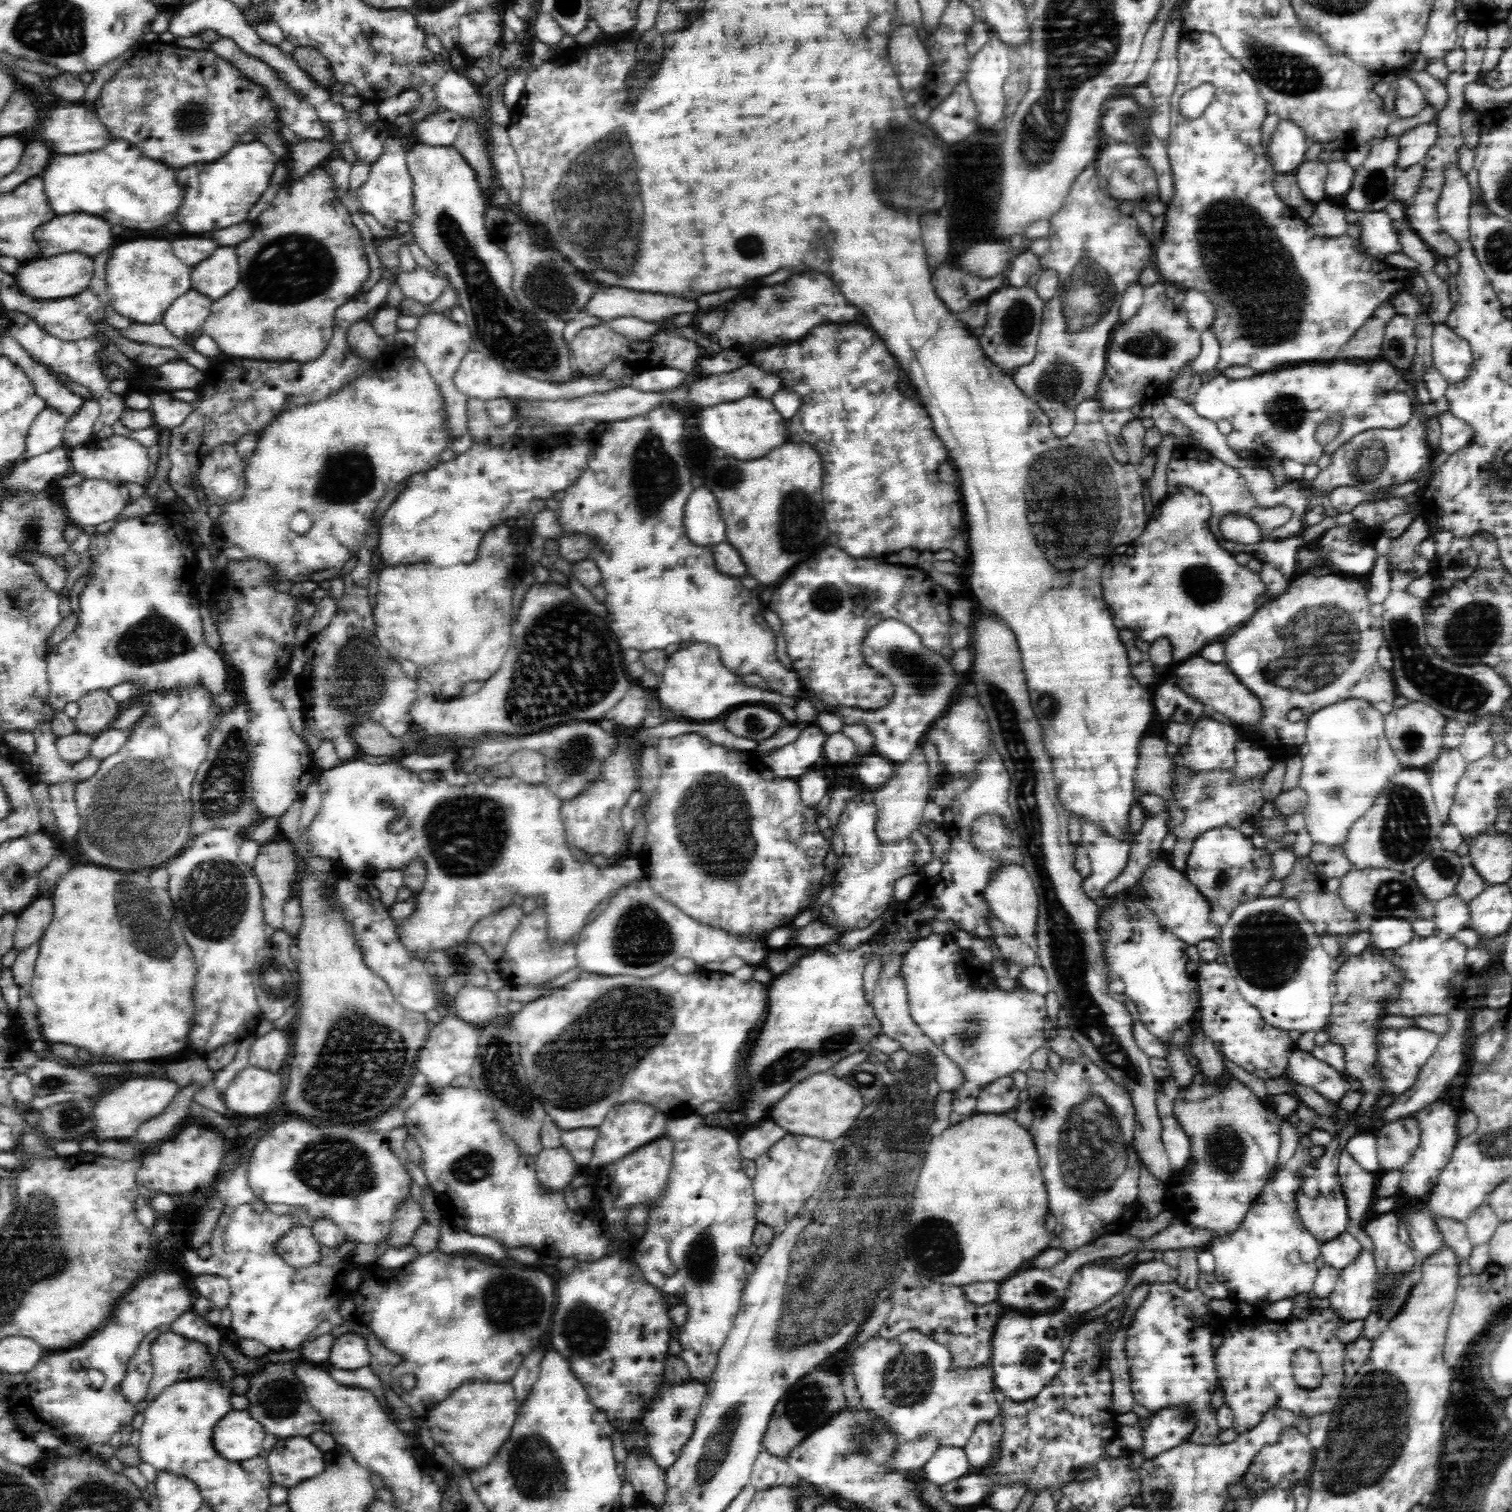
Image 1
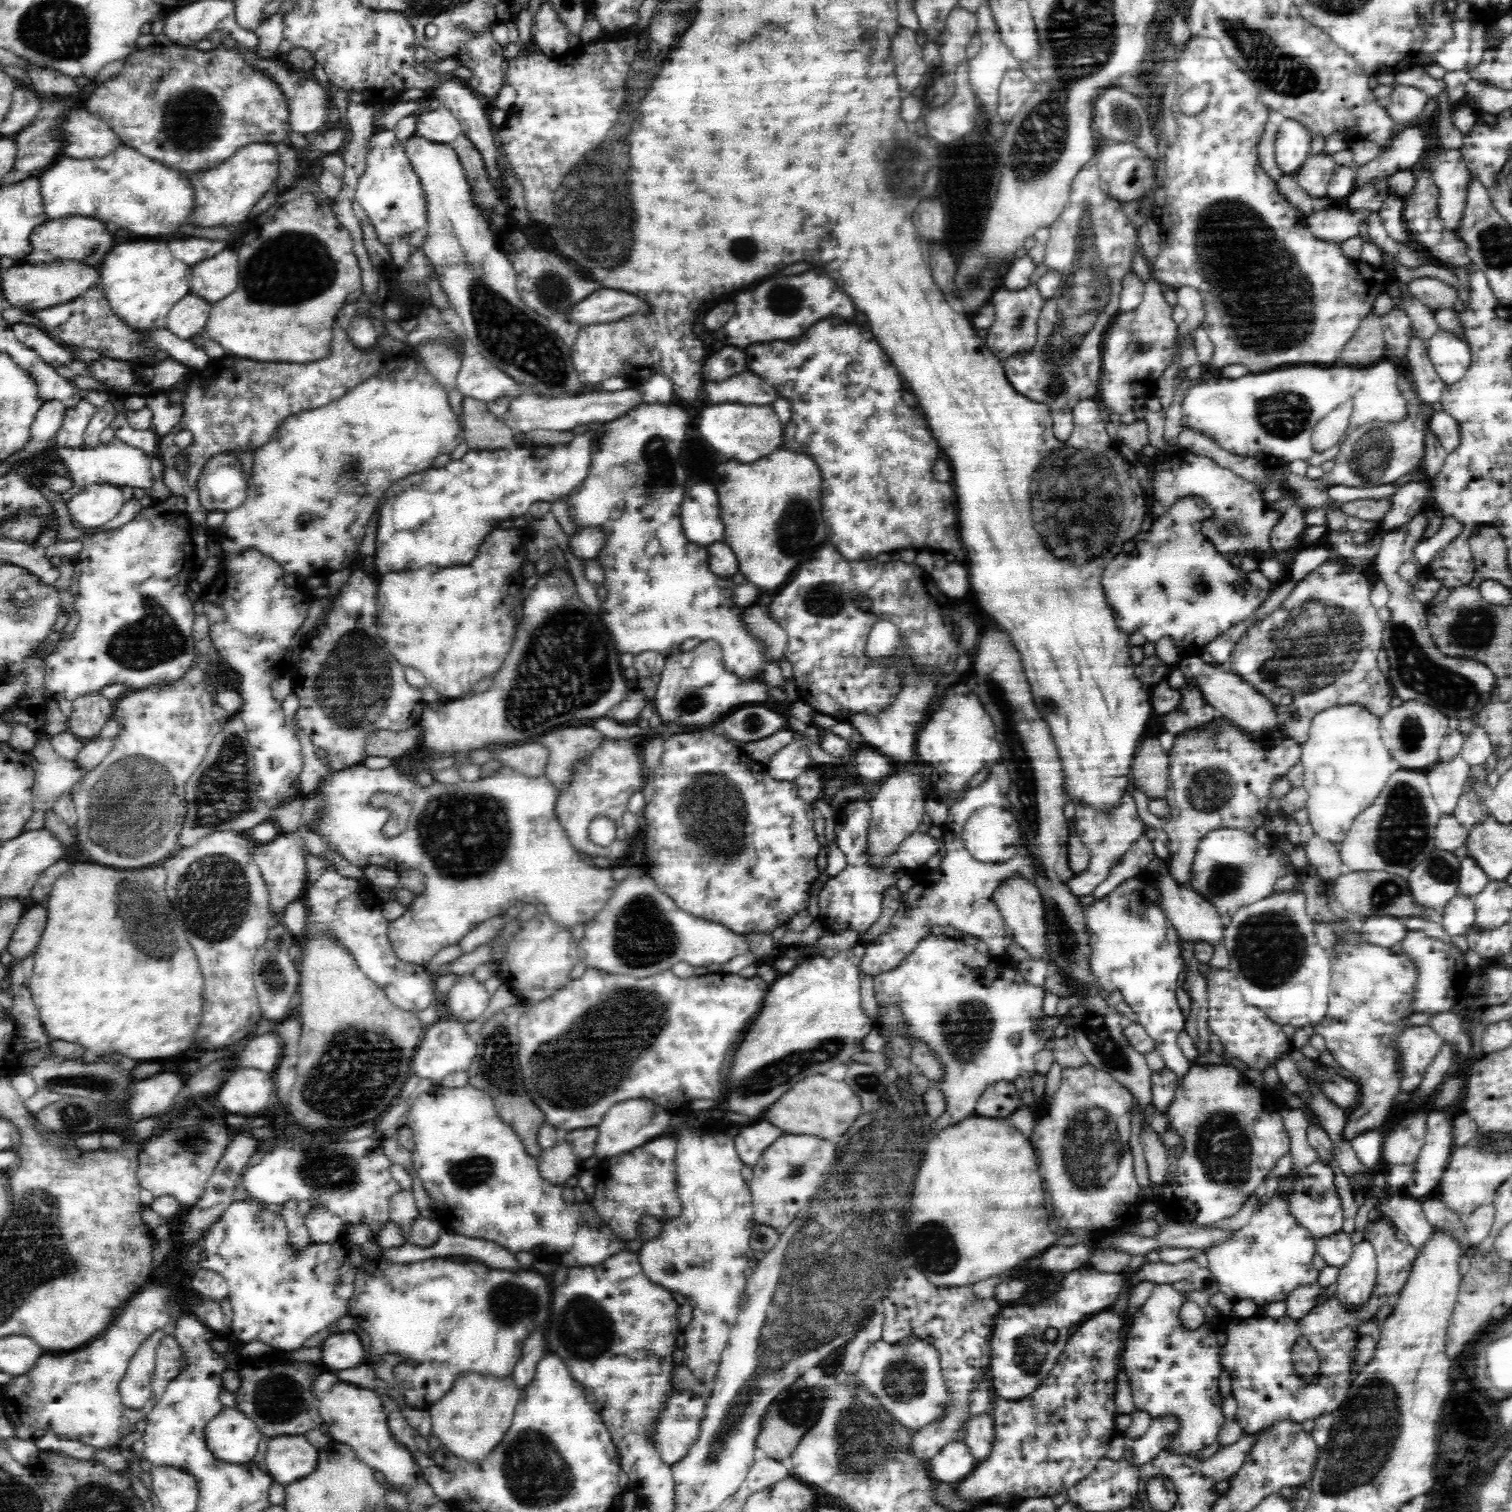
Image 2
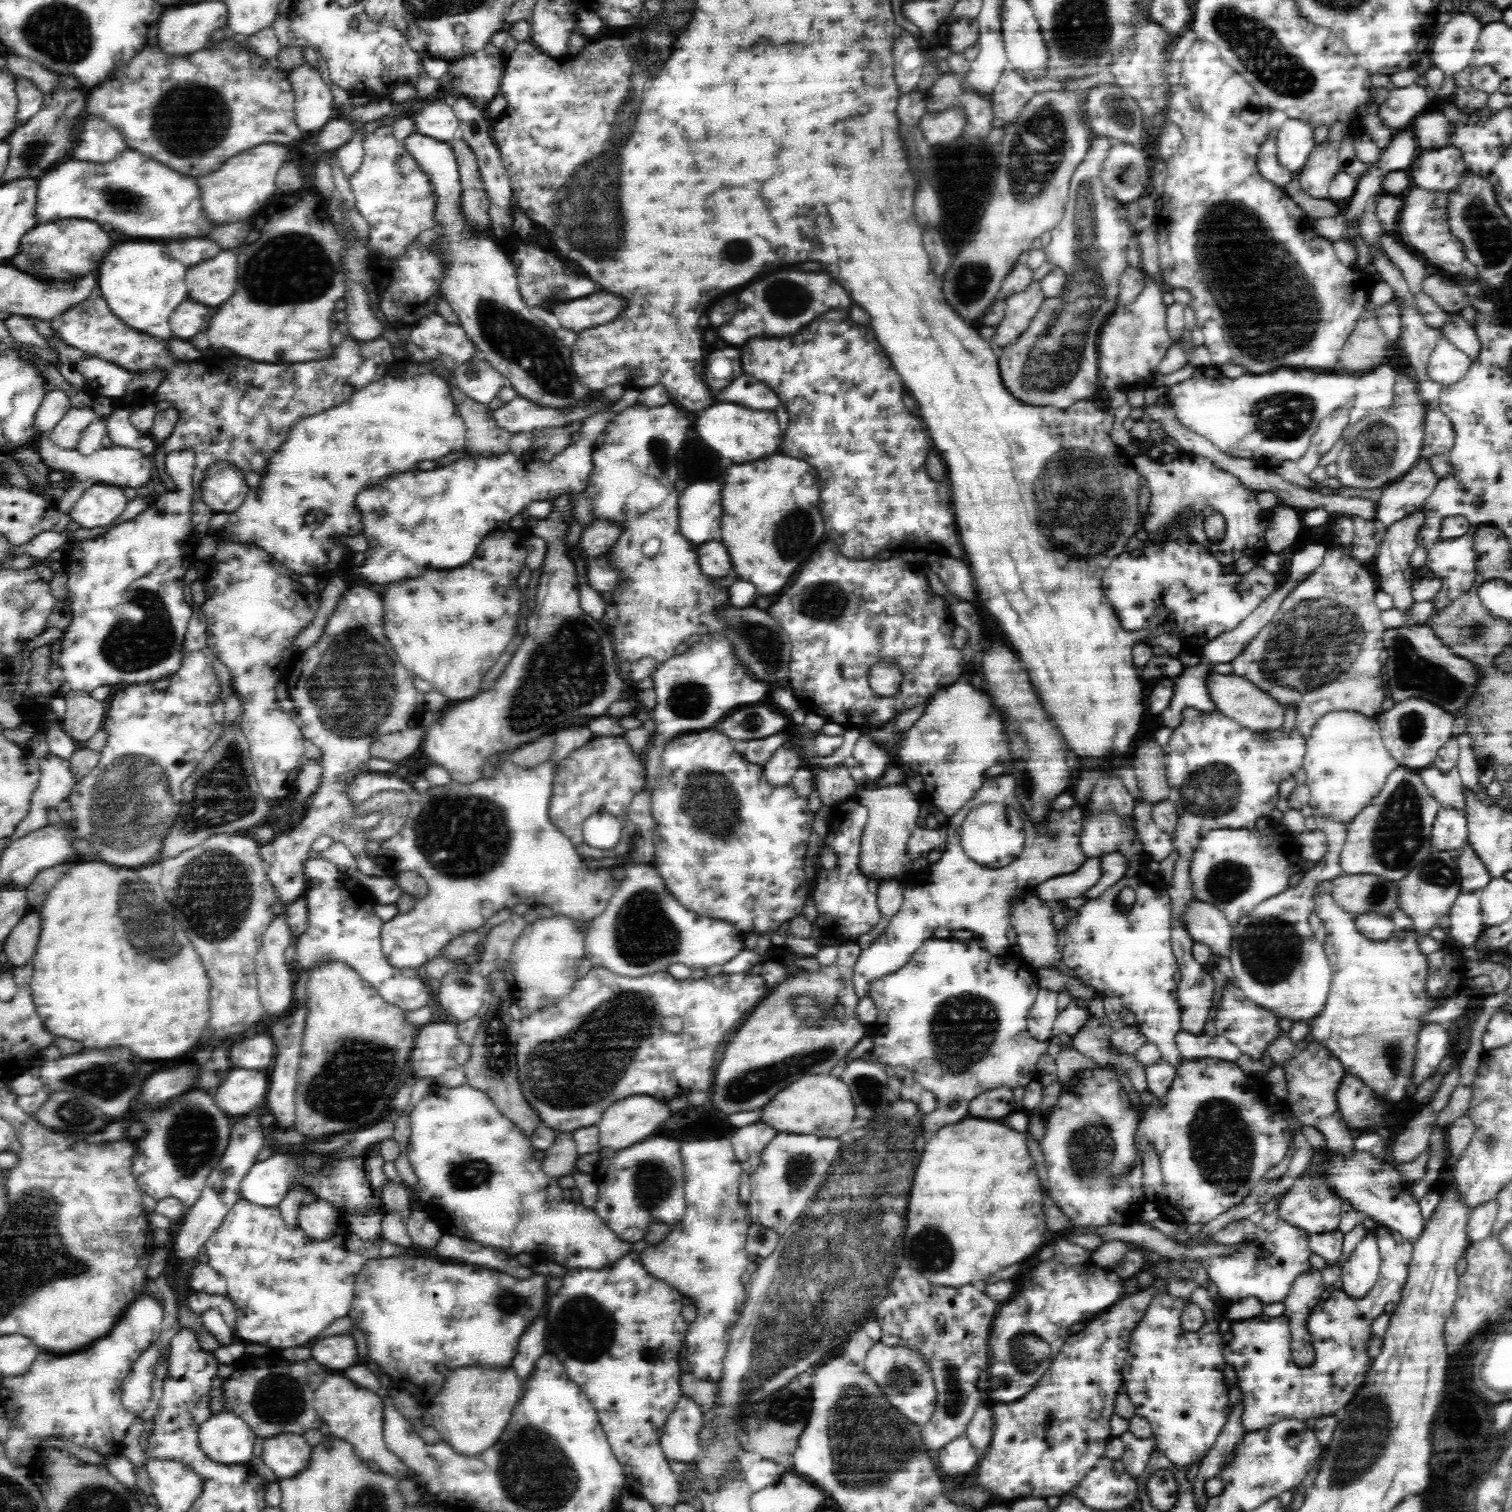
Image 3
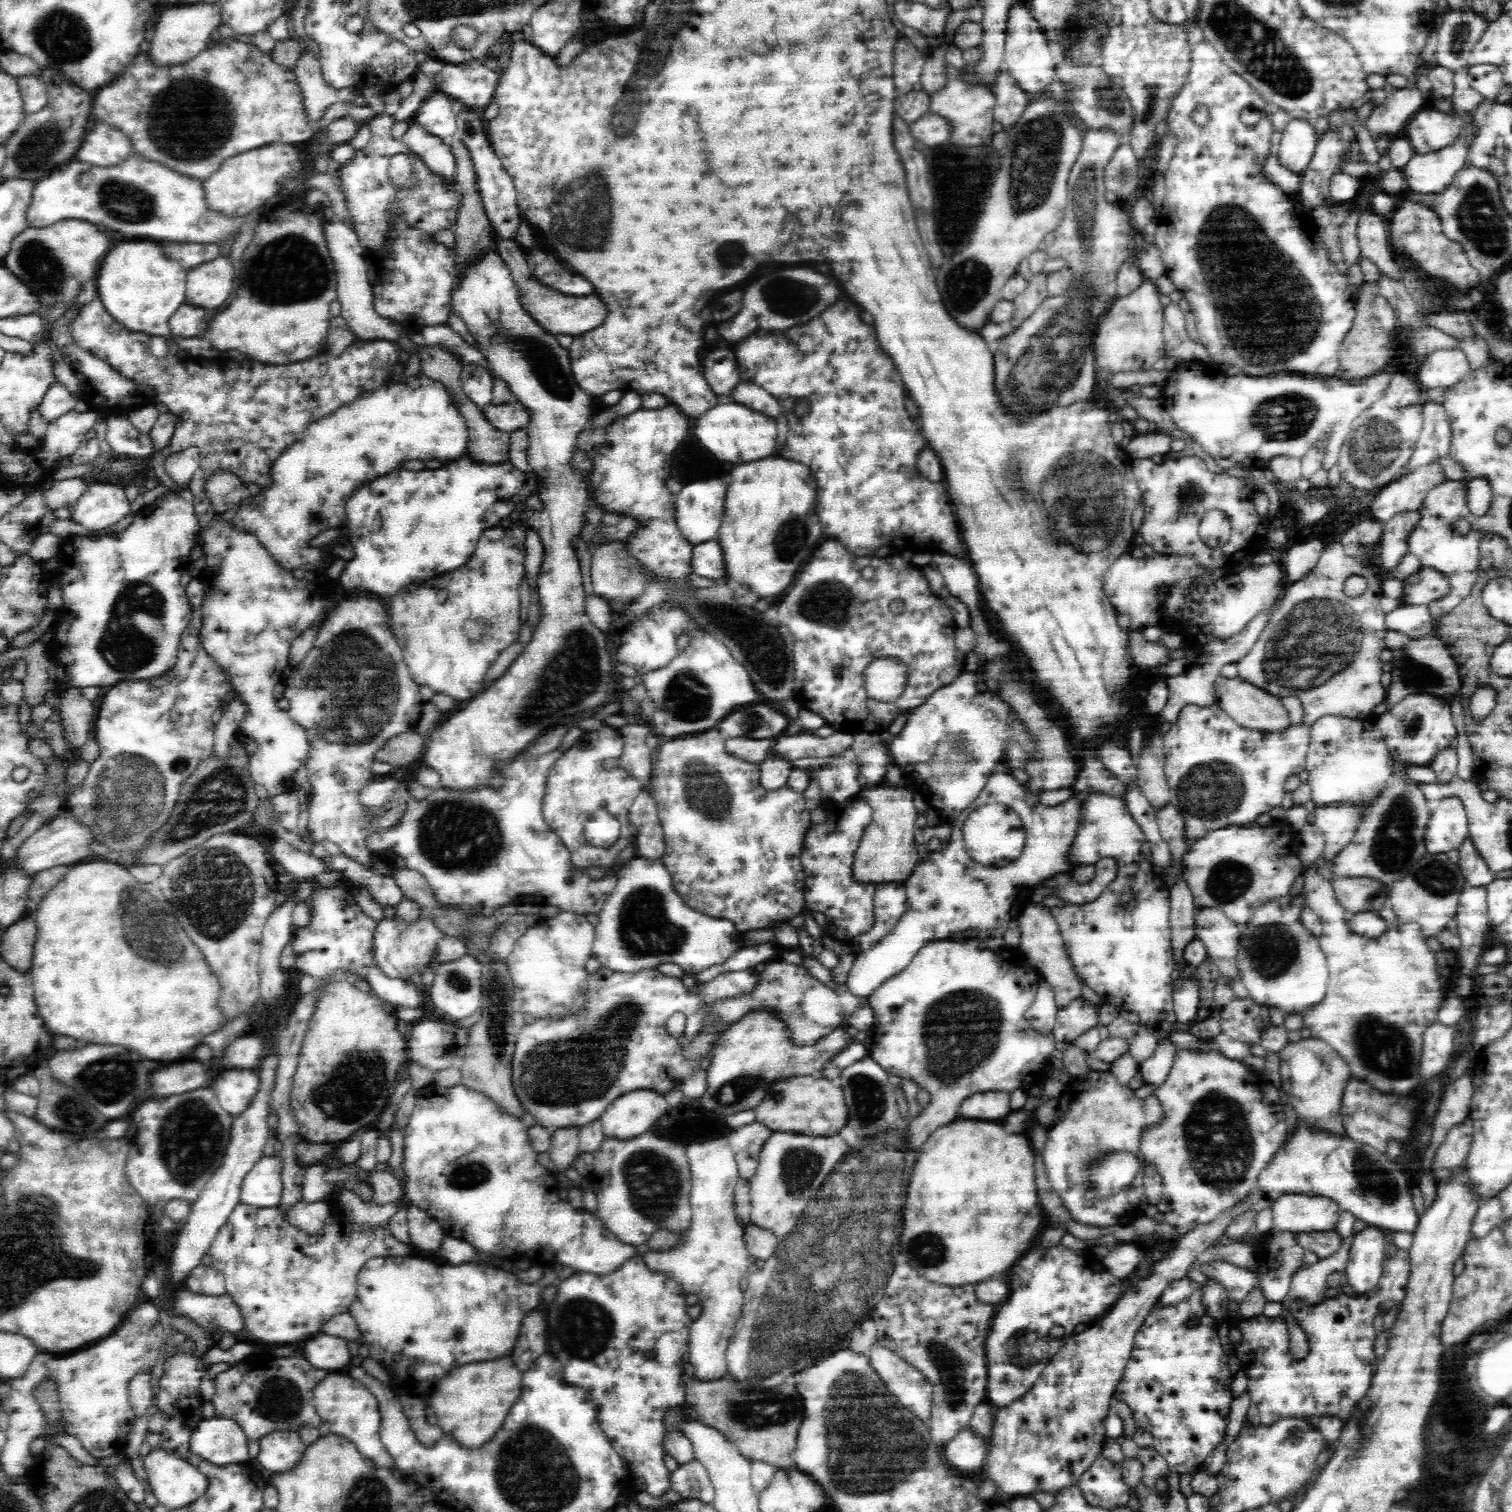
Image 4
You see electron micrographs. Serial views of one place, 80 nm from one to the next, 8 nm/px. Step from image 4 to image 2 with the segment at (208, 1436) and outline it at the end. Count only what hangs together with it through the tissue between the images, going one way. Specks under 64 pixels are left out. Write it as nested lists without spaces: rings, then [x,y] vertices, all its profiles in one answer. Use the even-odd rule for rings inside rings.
[[[223,1408],[204,1430],[208,1451],[214,1458],[233,1465],[252,1461],[261,1435],[256,1423],[234,1408]]]

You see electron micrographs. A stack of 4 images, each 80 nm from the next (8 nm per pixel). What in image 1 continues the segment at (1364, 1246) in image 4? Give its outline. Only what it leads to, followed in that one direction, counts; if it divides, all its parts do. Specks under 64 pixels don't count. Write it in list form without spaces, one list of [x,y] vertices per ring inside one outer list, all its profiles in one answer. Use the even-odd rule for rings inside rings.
[[[1361,1248],[1361,1253],[1339,1271],[1335,1287],[1325,1303],[1345,1322],[1365,1320],[1375,1309],[1376,1278],[1375,1256]]]

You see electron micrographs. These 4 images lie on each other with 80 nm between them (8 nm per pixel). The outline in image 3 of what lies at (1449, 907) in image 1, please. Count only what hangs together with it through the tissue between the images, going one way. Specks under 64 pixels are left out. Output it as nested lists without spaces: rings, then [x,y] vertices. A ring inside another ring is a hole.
[[[1460,893],[1449,912],[1451,932],[1449,936],[1462,944],[1462,948],[1475,949],[1481,934],[1486,930],[1482,920],[1480,893]]]

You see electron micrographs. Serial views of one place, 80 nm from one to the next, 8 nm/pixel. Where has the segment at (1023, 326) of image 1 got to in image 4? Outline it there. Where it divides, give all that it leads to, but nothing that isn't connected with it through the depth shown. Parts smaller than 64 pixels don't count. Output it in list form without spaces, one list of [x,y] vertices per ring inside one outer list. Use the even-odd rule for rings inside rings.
[[[1042,272],[1034,275],[1027,283],[1023,293],[1014,298],[1012,303],[1015,311],[1011,322],[1015,329],[1049,297],[1047,285],[1051,274],[1052,272]]]

